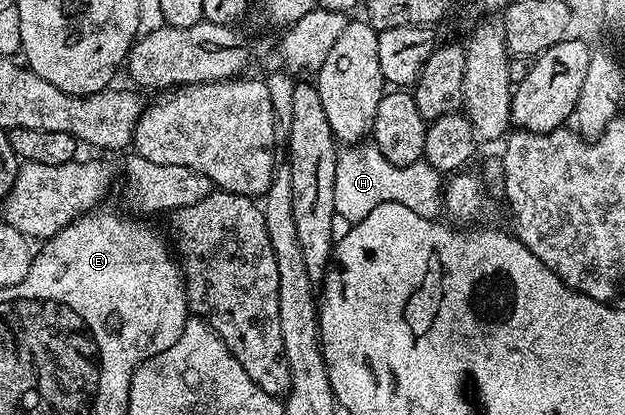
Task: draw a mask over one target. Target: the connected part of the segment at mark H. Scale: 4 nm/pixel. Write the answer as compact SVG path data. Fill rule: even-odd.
M368 140L348 144L336 155L334 172L334 208L352 223L360 222L378 204L406 204L410 212L418 212L423 218L436 218L442 210L442 174L429 162L419 161L409 166L395 166L378 152ZM441 178L441 182L440 182Z

